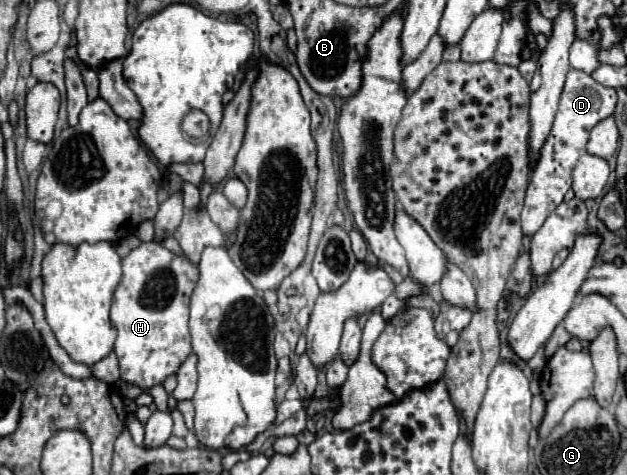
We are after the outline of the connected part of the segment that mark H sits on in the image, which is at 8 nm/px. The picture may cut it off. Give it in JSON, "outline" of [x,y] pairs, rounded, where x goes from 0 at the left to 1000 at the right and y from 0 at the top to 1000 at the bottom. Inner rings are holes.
{"outline":[[[241,505],[225,509],[196,543],[196,585],[180,619],[177,640],[177,678],[187,691],[183,745],[190,754],[193,796],[222,817],[241,817],[260,808],[266,792],[282,787],[285,771],[305,745],[305,712],[301,712],[301,623],[317,589],[317,564],[295,535],[279,535],[266,526],[260,514]]]}

